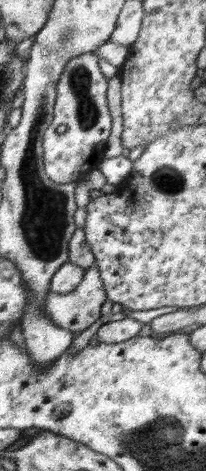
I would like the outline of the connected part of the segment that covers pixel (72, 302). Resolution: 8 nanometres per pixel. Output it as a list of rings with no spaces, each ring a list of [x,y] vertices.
[[[93,264],[85,270],[83,280],[75,290],[67,294],[47,291],[47,297],[43,299],[43,312],[51,322],[55,322],[55,326],[71,330],[77,337],[99,320],[101,306],[106,299],[99,268]]]

